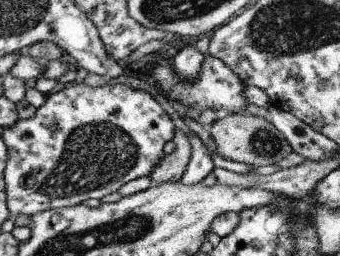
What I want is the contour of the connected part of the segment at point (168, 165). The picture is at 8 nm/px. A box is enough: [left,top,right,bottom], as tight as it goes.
[147,130,190,185]

